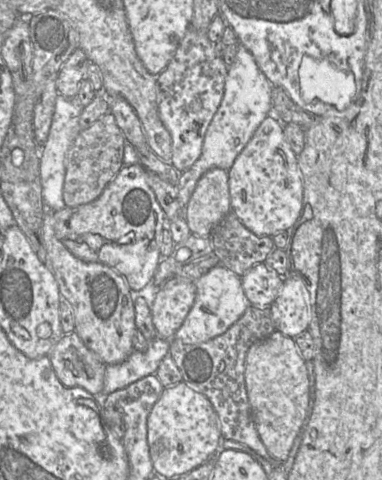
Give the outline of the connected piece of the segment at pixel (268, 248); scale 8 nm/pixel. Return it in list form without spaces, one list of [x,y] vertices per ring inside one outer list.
[[[231,212],[212,233],[211,242],[220,265],[239,277],[253,266],[265,263],[275,249],[272,237],[256,236]]]

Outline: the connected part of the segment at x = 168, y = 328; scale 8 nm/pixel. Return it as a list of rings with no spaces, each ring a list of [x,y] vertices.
[[[173,276],[151,295],[152,323],[161,337],[170,341],[182,326],[196,297],[195,281]]]

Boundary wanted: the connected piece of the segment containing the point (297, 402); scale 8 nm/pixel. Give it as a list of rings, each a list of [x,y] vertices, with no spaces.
[[[275,330],[267,338],[252,344],[246,354],[245,384],[252,418],[262,443],[274,459],[285,461],[296,436],[304,429],[309,404],[309,381],[306,364],[294,338]]]

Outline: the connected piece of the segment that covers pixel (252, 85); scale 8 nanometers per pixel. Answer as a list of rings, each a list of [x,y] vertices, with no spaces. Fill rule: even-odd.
[[[239,43],[236,60],[228,69],[223,98],[206,131],[202,153],[190,170],[201,176],[213,168],[228,171],[262,121],[271,115],[271,94],[271,83],[259,69],[252,54]]]

